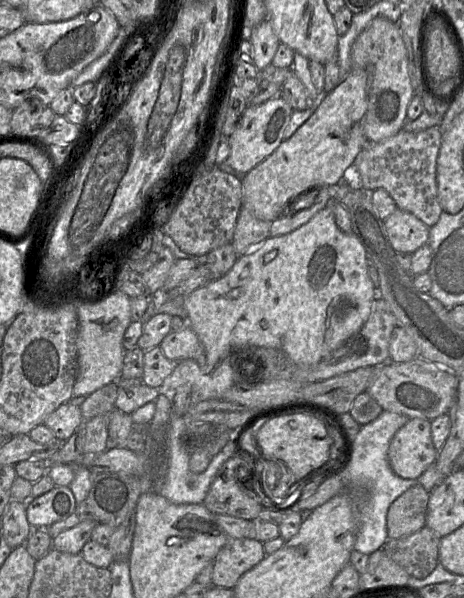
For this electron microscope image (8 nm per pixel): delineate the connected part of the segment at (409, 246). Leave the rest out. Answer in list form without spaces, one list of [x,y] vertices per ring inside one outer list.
[[[396,208],[384,220],[389,241],[396,252],[414,253],[429,240],[429,229],[413,214]]]

